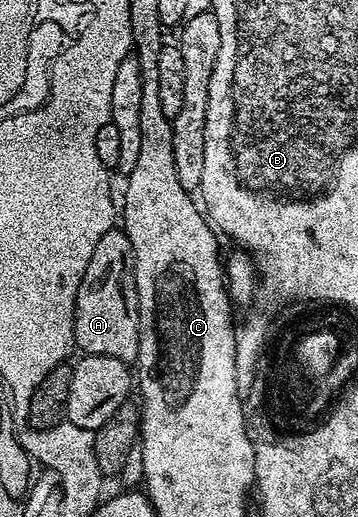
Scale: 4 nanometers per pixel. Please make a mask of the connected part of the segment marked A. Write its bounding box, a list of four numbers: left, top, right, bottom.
[74,228,140,364]

